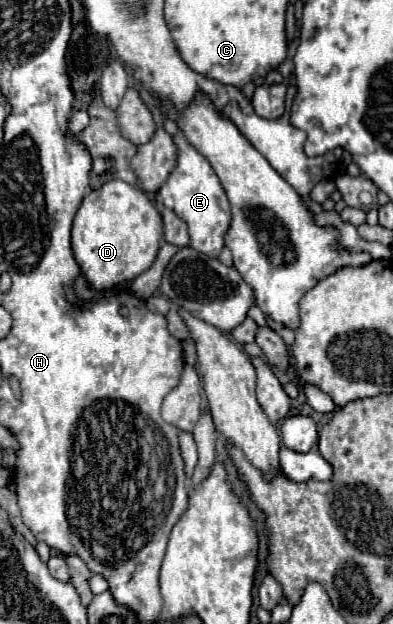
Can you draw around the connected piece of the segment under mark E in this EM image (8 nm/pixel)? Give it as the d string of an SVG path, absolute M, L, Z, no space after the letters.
M177 132L175 134L175 144L179 148L179 156L177 156L177 166L175 170L169 174L167 182L161 186L161 190L157 192L157 200L161 198L161 202L175 210L175 214L179 214L187 226L189 226L189 236L191 236L191 248L195 248L201 254L219 258L221 248L223 248L223 238L225 232L229 230L231 224L231 212L229 212L229 200L225 196L225 190L221 186L221 180L217 178L217 174L213 172L211 164L205 160L205 156L201 156L185 138L185 132Z

